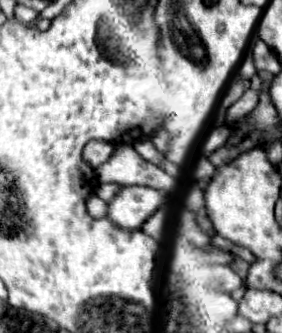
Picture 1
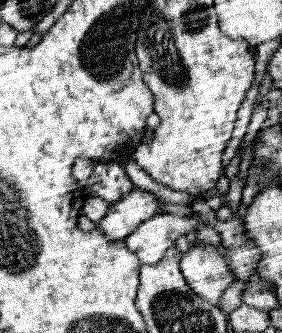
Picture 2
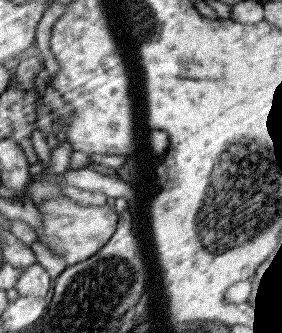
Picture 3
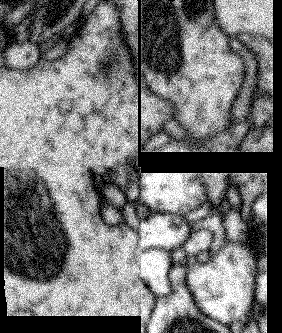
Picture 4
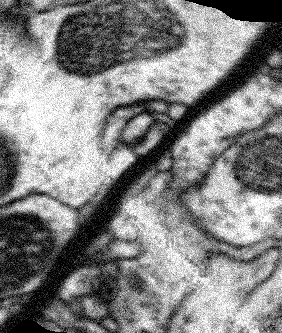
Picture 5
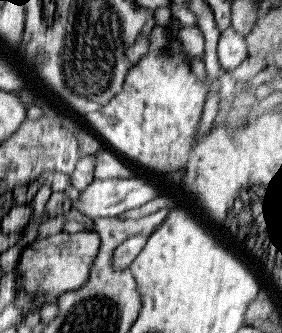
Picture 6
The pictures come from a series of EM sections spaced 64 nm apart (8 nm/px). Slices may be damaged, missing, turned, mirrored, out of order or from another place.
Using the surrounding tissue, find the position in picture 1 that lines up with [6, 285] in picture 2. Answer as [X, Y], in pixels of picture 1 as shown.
[11, 261]

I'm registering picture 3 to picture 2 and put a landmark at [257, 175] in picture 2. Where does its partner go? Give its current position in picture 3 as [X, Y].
[18, 136]

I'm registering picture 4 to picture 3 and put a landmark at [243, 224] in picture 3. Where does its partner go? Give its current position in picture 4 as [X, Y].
[15, 251]

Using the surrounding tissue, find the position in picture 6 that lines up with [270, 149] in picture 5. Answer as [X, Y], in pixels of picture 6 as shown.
[102, 66]

